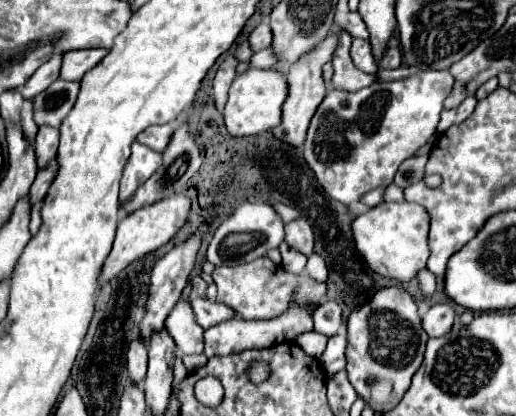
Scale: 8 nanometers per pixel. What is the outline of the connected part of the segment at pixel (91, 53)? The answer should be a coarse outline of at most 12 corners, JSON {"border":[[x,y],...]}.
{"border":[[108,49],[64,53],[60,77],[80,81]]}

